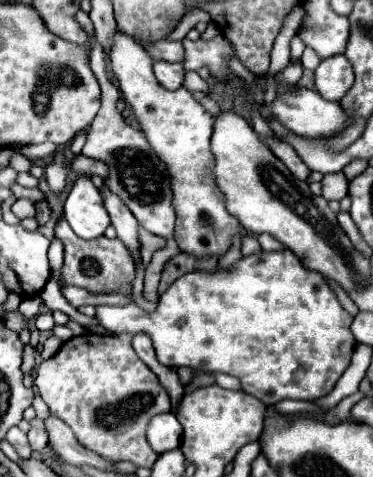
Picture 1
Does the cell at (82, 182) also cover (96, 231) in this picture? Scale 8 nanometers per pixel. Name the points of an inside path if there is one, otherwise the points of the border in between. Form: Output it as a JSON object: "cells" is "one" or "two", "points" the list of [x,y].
{"cells":"one","points":[[74,204]]}

